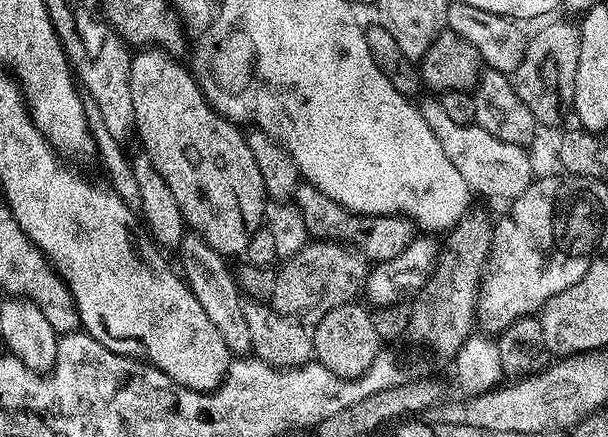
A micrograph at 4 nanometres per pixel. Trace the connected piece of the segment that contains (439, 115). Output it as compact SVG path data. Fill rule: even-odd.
M431 98L417 108L417 111L429 130L433 130L435 143L441 146L443 159L449 161L457 170L461 178L471 188L472 193L483 196L492 196L495 200L510 202L516 200L521 193L530 186L533 173L531 173L531 156L528 149L521 144L501 142L501 138L493 138L489 130L479 124L458 124L445 114L442 99Z

